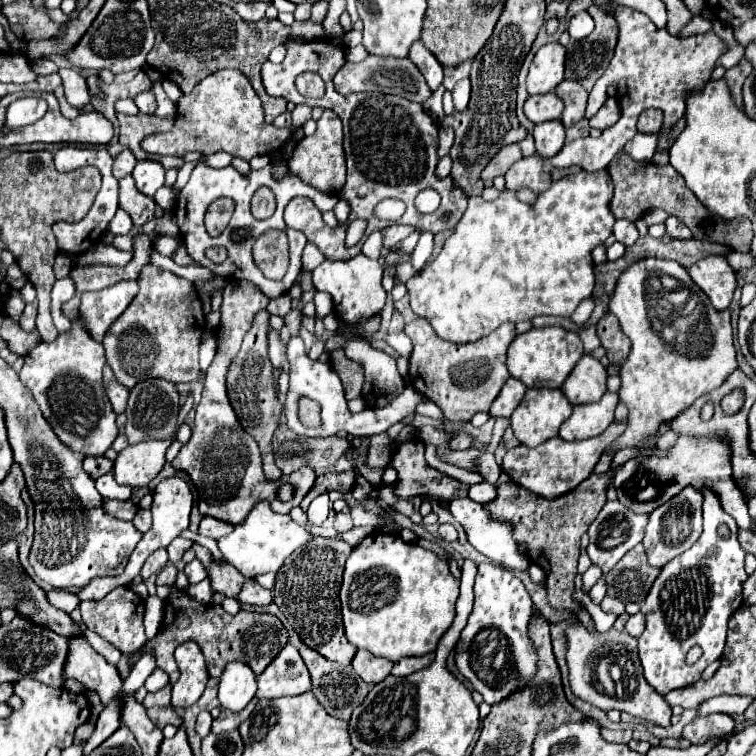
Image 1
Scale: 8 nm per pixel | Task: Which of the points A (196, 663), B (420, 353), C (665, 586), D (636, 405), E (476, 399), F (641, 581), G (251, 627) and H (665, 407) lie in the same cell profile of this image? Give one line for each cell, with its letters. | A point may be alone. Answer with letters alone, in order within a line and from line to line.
A
B E
C
D H
F
G

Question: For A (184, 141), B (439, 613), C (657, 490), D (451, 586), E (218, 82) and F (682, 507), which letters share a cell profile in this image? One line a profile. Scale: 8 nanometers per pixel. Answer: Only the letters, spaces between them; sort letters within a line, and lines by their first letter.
A E
B D
C
F

